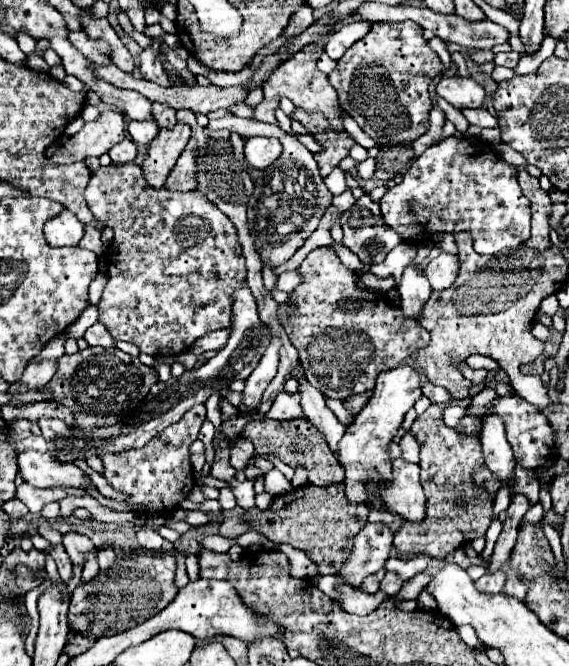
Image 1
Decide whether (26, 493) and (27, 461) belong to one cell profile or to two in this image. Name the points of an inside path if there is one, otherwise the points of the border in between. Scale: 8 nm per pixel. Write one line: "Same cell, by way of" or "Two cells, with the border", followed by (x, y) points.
Two cells, with the border (24, 482), (38, 488), (47, 489), (53, 489), (53, 487), (59, 485), (64, 485), (67, 488), (86, 488)

